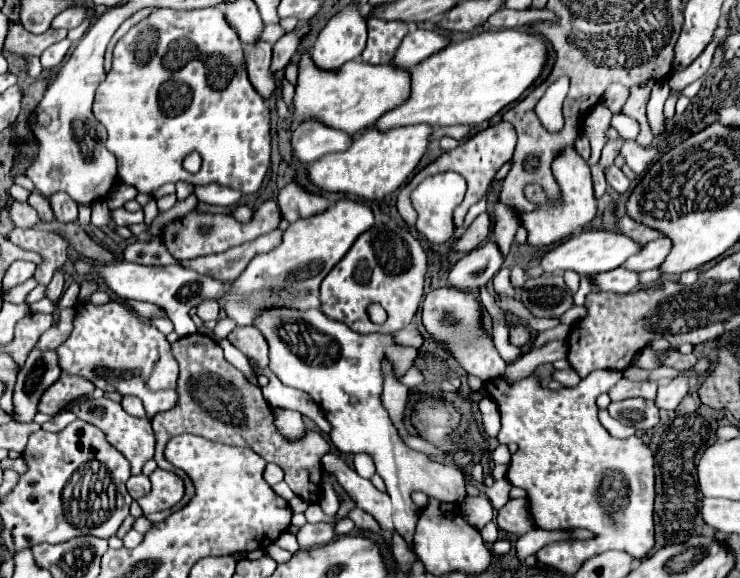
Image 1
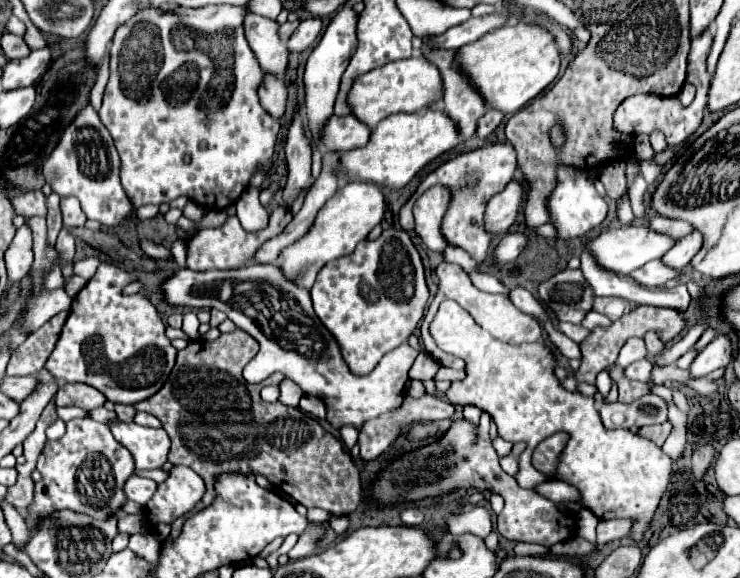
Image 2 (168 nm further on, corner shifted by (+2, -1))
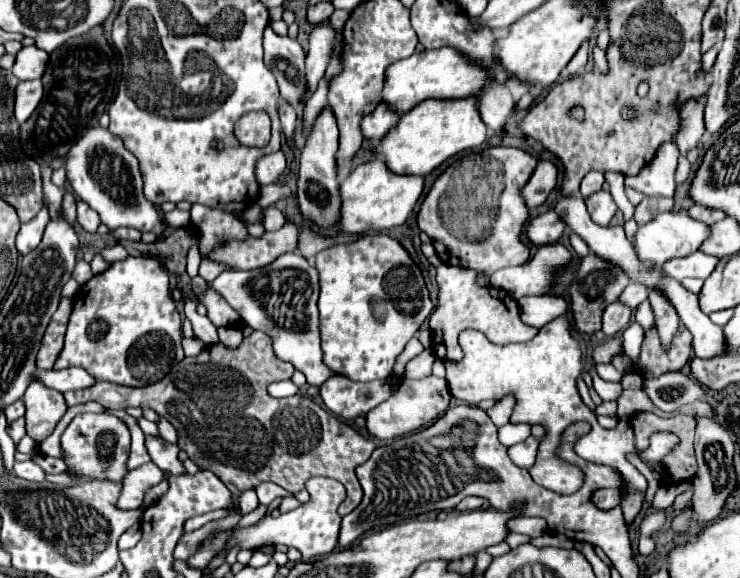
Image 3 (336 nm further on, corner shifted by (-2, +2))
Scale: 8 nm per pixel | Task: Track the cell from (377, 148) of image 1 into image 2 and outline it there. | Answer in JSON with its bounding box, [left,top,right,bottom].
[340,108,460,188]

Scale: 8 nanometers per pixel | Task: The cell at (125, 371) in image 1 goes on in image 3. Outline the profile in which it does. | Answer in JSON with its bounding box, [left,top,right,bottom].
[54,257,184,387]

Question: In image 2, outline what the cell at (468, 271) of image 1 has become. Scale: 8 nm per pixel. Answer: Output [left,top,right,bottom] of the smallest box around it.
[494,232,528,264]

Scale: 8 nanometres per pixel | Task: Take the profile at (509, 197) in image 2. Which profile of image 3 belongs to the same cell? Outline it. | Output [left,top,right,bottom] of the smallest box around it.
[520,161,558,209]

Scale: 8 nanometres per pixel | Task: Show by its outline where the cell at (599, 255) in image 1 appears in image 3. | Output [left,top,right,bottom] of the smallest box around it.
[632,211,710,267]

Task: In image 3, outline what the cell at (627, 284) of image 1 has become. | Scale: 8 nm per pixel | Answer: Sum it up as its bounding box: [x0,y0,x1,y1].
[662,253,718,281]

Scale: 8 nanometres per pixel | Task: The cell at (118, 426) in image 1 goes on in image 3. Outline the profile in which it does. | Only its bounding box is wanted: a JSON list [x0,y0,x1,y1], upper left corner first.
[146,435,184,475]

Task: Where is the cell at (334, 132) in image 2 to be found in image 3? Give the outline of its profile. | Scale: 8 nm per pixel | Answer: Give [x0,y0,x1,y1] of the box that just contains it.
[360,105,400,141]

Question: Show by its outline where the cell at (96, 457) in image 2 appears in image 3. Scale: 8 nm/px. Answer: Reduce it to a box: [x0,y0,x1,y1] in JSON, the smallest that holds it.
[62,413,130,481]

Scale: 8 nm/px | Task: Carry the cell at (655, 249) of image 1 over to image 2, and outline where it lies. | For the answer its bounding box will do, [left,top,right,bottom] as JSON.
[662,232,702,268]

